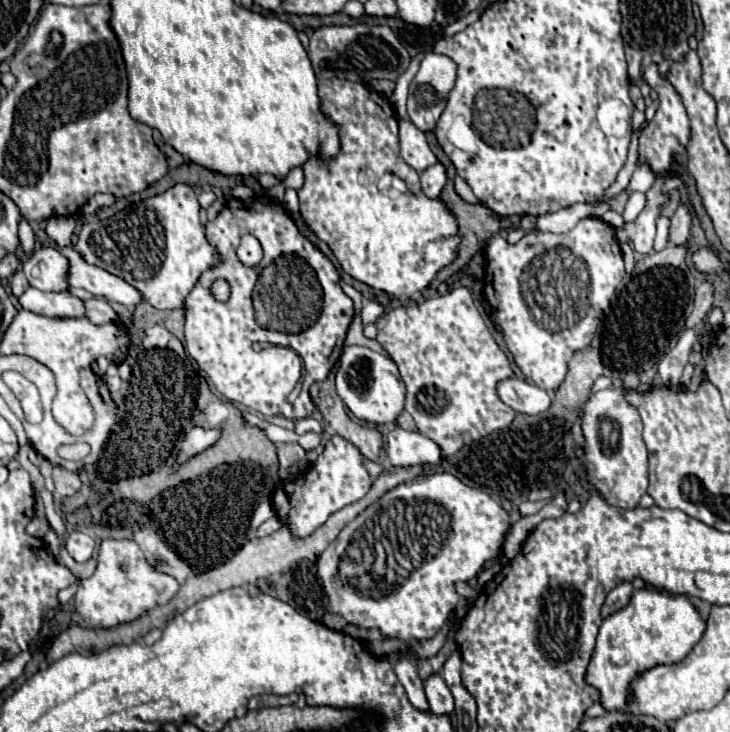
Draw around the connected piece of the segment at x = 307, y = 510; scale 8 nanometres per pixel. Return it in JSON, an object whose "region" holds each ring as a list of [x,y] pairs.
{"region":[[[332,437],[306,475],[278,485],[282,487],[272,497],[278,517],[290,525],[292,533],[298,537],[308,537],[314,533],[314,529],[318,529],[318,525],[322,525],[330,513],[362,499],[368,493],[372,477],[362,467],[362,459],[362,453],[358,453],[358,449],[354,449],[354,445],[350,445],[346,439]]]}

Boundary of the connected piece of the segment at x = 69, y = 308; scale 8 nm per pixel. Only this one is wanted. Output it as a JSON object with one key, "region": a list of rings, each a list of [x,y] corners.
{"region":[[[28,287],[20,297],[20,305],[26,311],[52,317],[52,319],[64,319],[64,317],[84,317],[84,303],[82,299],[68,295],[68,293],[44,293],[40,289]]]}

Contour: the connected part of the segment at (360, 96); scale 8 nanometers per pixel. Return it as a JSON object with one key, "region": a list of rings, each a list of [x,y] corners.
{"region":[[[320,79],[318,95],[322,99],[322,111],[342,127],[342,149],[334,159],[310,159],[302,167],[306,181],[298,191],[300,215],[310,231],[332,249],[344,273],[390,293],[394,299],[420,299],[436,273],[454,261],[458,247],[458,225],[454,215],[442,201],[428,199],[422,193],[418,173],[400,157],[398,117],[384,95],[364,83],[346,79]]]}

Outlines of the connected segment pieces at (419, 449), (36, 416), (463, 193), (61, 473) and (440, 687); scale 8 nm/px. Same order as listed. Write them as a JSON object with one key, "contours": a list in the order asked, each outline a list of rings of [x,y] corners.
{"contours":[[[[394,427],[386,437],[386,453],[394,467],[408,467],[408,465],[438,465],[442,461],[440,447],[422,433],[404,431],[402,427]]],[[[6,371],[4,373],[4,383],[12,389],[12,393],[22,403],[26,419],[28,421],[40,421],[42,403],[40,403],[40,395],[38,395],[36,385],[32,381],[28,381],[24,375],[16,373],[16,371]]],[[[454,177],[454,191],[456,191],[466,203],[478,203],[478,199],[474,197],[470,185],[468,185],[462,177]]],[[[54,467],[54,493],[58,497],[68,497],[68,495],[74,495],[78,489],[80,489],[80,479],[78,479],[78,473],[72,473],[72,471],[64,471],[64,467]]],[[[438,673],[430,675],[424,681],[424,693],[428,699],[428,705],[434,713],[442,713],[448,715],[454,711],[454,699],[450,697],[450,689],[448,685],[442,681],[442,677]]]]}

